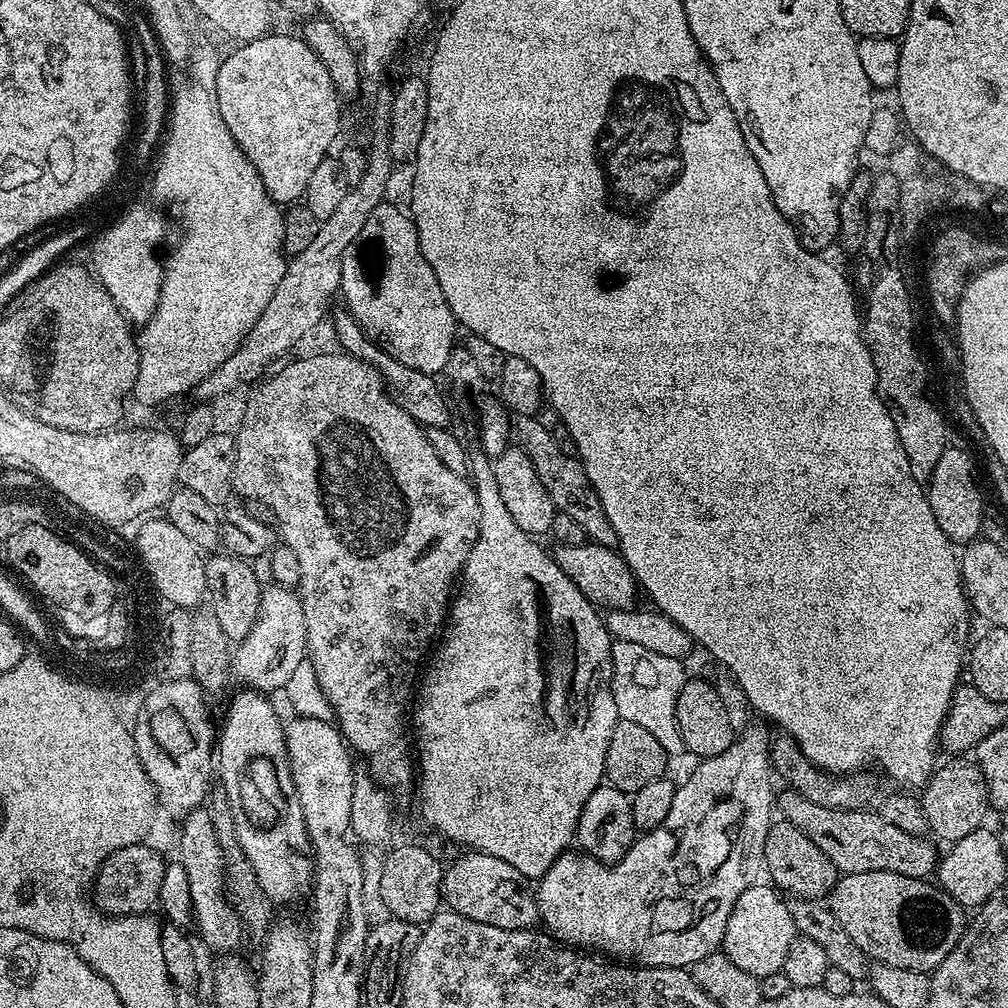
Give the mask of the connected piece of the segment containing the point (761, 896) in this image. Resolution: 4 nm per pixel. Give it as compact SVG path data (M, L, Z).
M757 882L738 897L734 910L730 910L722 951L734 966L746 970L746 974L764 977L783 969L786 952L797 934L788 900L771 883Z

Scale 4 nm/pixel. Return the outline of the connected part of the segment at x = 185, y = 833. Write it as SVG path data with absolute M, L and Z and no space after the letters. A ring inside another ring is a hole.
M201 806L183 817L180 828L179 863L183 864L186 874L190 878L190 898L192 899L192 914L194 928L200 931L204 944L220 954L232 954L245 939L246 933L237 909L230 903L224 879L224 855L222 846L215 837L212 812Z

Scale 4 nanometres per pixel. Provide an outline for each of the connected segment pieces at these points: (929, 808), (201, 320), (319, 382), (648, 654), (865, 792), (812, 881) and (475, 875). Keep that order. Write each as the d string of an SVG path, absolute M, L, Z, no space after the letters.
M962 756L948 759L950 760L946 761L945 764L943 761L943 763L933 771L927 784L923 785L918 799L920 809L926 814L926 822L928 823L931 835L933 837L941 836L942 839L948 840L947 842L955 842L961 840L985 823L984 818L986 812L990 810L990 805L988 802L988 783L985 782L985 776L975 761Z
M262 182L256 184L256 188L224 188L224 192L220 192L220 204L182 204L176 208L176 212L177 215L180 215L181 220L180 237L177 238L172 253L163 261L164 281L158 298L158 306L138 332L140 365L136 385L132 387L132 396L140 404L164 404L167 400L182 395L183 392L191 393L207 376L214 374L214 370L218 370L218 366L222 366L222 362L226 362L226 358L230 358L230 354L234 354L234 350L240 348L246 334L250 334L254 322L262 318L262 310L266 310L270 298L274 298L274 290L278 290L278 282L282 282L282 274L286 274L288 269L282 238L284 212L281 205L275 204L270 194L266 194L266 186L262 186Z
M343 350L335 351L320 352L317 356L296 360L285 368L277 367L271 373L272 377L269 375L255 387L256 393L249 398L244 417L240 420L240 429L235 429L234 432L236 457L232 487L235 495L244 496L245 501L261 500L276 508L279 535L283 543L296 549L298 567L302 569L298 595L302 609L305 610L307 659L312 669L316 671L318 686L322 686L326 694L328 704L334 713L335 723L349 749L356 754L361 752L375 770L370 769L375 779L389 789L395 790L403 784L410 783L411 780L413 783L414 780L414 760L413 757L412 760L408 757L410 740L409 737L408 740L404 737L404 711L408 708L408 699L411 696L413 699L412 683L415 680L417 683L418 673L421 671L420 663L423 662L424 655L425 660L429 655L428 643L435 638L436 631L438 636L445 623L446 613L450 608L450 593L480 533L480 507L476 489L465 477L453 474L447 466L442 466L438 454L434 454L434 446L430 446L427 431L392 399L384 387L384 380L378 369L361 360L359 356L350 356Z
M615 641L612 646L612 693L618 706L621 720L638 722L654 738L669 757L685 755L686 749L682 742L682 734L678 730L676 703L682 690L686 673L685 665L674 658L666 658L666 654L654 654L654 650L646 650L646 646L638 646L634 642Z
M780 734L771 741L768 749L768 759L772 762L772 771L777 777L780 776L785 781L785 785L791 786L795 792L802 794L802 798L806 798L810 802L814 802L818 806L830 806L831 808L855 808L863 809L867 800L875 801L876 796L876 780L868 770L861 770L851 774L833 774L824 772L818 766L814 766L814 762L810 762L810 758L806 758L806 754L802 754L802 750L798 746L798 742L787 734Z
M783 822L773 823L768 829L764 847L764 868L767 879L781 893L805 900L819 901L827 897L838 879L837 870L830 858L826 858L826 854L822 854L822 850L818 850L818 846L814 846L814 842L806 838L806 834L802 834L802 830Z
M468 850L463 854L465 856L458 857L452 865L444 868L442 900L451 911L502 930L532 928L540 920L533 885L518 874L510 862L502 862L502 858L494 858L485 852Z

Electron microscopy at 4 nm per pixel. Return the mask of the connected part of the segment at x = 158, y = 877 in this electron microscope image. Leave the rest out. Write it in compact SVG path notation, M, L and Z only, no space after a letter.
M148 842L131 844L110 854L110 858L106 858L100 864L100 870L94 881L94 903L101 912L107 912L109 916L142 916L153 911L152 908L160 898L166 860L165 857L160 857L150 845L151 843Z

